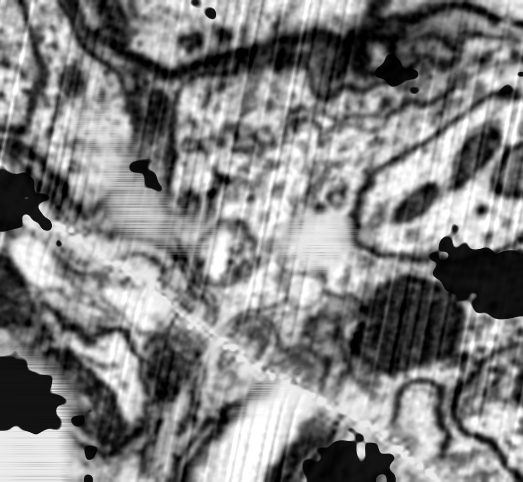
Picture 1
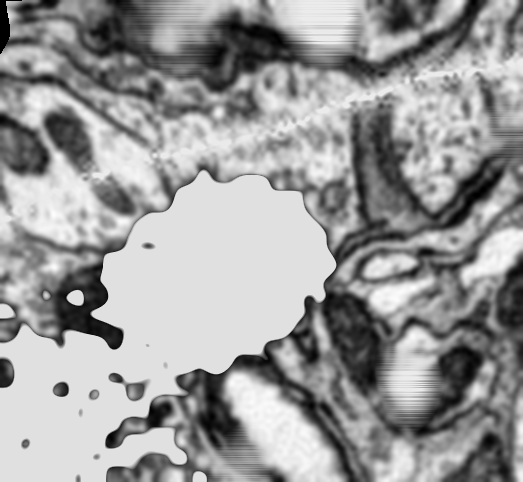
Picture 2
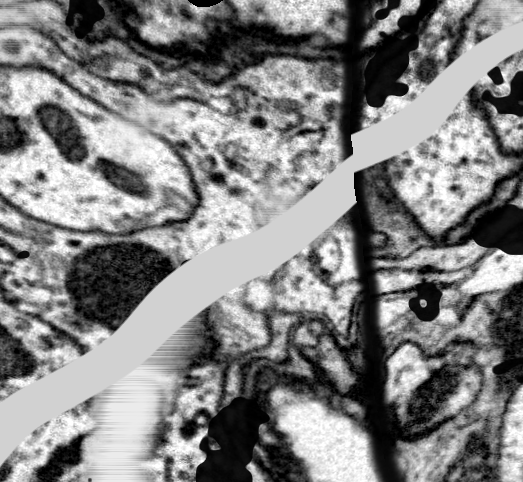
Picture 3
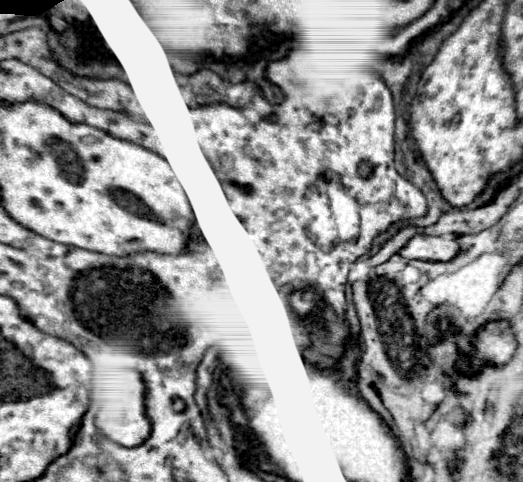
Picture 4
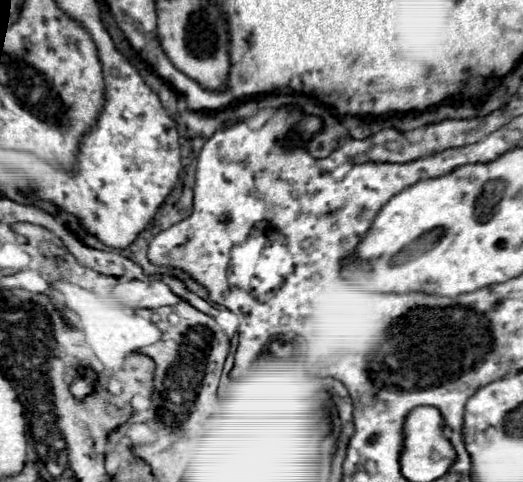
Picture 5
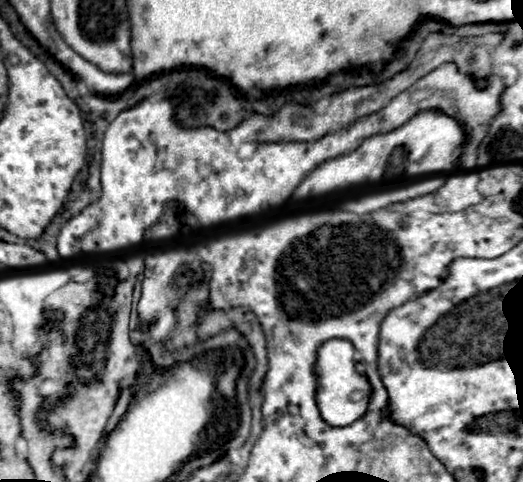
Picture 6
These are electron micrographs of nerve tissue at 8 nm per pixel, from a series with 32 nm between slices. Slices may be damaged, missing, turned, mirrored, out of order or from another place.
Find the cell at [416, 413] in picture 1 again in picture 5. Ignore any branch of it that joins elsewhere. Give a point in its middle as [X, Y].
[426, 455]

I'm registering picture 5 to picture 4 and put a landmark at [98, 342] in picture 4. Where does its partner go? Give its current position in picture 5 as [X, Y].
[462, 381]

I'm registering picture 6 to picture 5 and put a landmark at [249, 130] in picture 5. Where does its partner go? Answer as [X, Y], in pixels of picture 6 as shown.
[151, 105]

